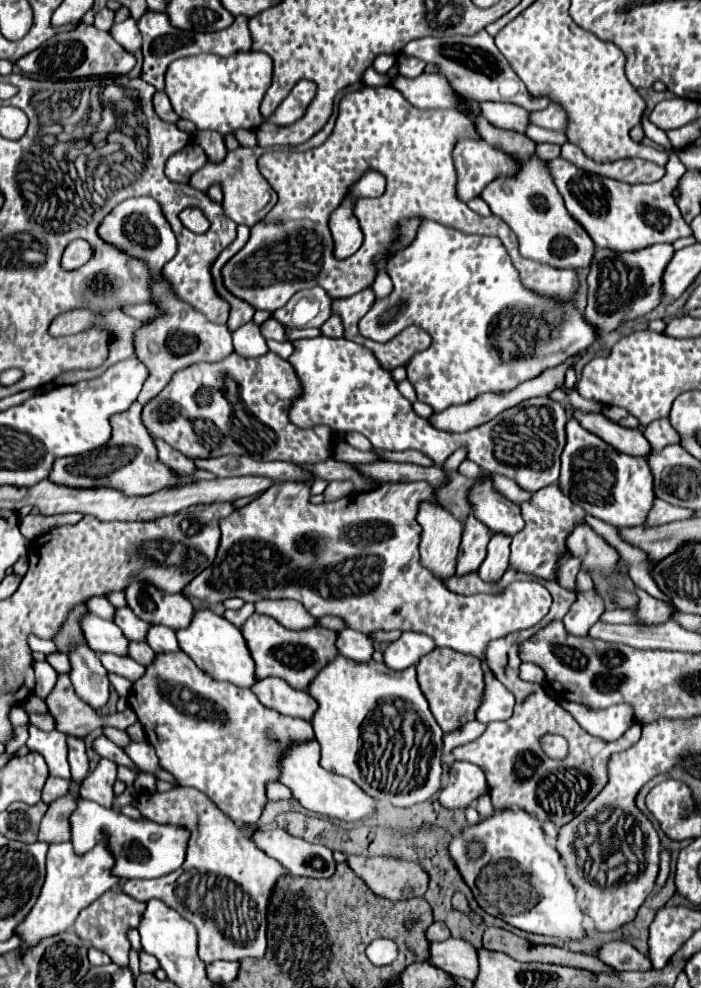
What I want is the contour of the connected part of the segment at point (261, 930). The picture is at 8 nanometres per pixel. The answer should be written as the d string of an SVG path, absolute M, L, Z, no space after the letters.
M173 786L169 792L139 792L133 806L143 818L173 824L189 830L187 858L183 866L167 876L153 880L127 880L123 892L137 902L151 898L163 900L183 918L195 924L199 936L199 958L209 964L215 960L241 960L247 956L263 958L267 930L267 902L271 886L279 874L287 874L273 858L263 854L245 832L231 822L217 806L195 788Z

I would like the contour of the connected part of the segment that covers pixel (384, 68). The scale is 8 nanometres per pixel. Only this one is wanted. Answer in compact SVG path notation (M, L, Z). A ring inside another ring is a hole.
M377 56L375 62L373 62L373 68L379 72L379 74L385 74L389 72L389 68L395 64L395 56Z

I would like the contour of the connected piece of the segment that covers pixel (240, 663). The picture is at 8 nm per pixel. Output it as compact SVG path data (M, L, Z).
M209 608L195 610L191 624L183 630L175 630L175 634L179 640L179 648L199 666L199 670L211 674L211 678L227 680L233 682L235 686L247 686L247 688L251 688L251 684L255 682L255 668L247 644L243 640L243 634L223 616L215 614Z

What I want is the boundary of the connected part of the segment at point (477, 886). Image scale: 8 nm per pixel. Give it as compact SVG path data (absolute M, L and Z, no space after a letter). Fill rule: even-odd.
M495 810L489 818L475 826L465 826L461 834L451 838L447 850L455 868L471 888L477 904L487 914L525 932L563 940L585 936L581 926L585 914L577 906L575 890L567 882L565 866L557 850L547 844L541 822L525 810ZM471 840L479 840L487 848L485 856L479 860L467 858L467 844Z

